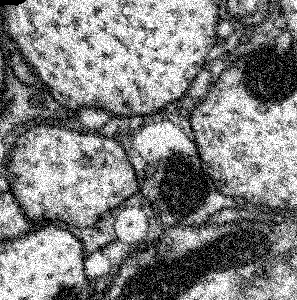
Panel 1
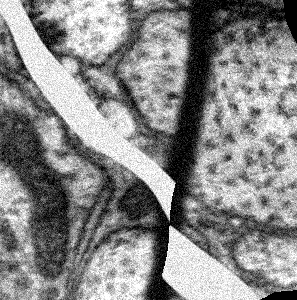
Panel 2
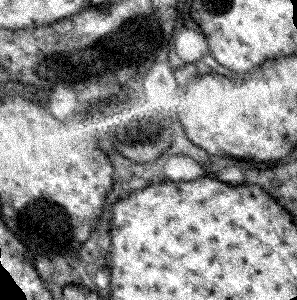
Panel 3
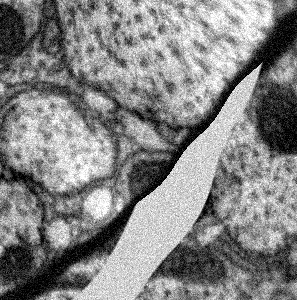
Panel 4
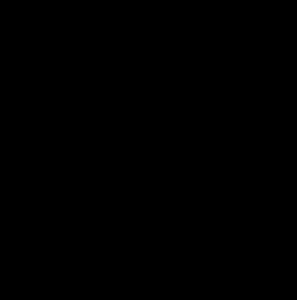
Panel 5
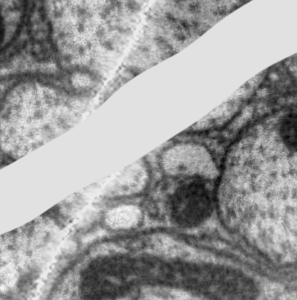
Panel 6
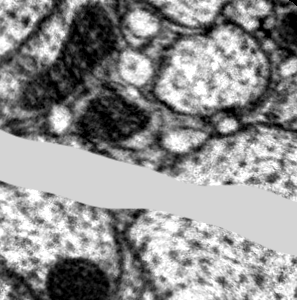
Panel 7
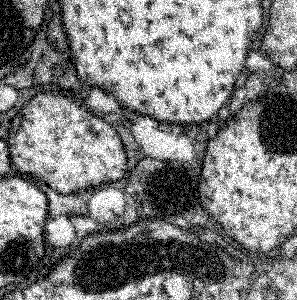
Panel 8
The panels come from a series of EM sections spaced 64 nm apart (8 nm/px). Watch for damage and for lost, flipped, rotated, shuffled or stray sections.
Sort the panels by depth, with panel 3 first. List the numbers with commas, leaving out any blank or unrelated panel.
3, 7, 4, 8, 1, 6, 2

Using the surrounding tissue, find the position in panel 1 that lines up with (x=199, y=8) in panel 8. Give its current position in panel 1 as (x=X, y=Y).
(x=153, y=1)

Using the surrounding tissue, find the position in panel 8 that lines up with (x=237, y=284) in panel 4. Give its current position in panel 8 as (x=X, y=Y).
(x=233, y=277)

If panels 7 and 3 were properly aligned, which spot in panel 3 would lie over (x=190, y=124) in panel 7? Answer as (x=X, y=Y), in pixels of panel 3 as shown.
(x=193, y=156)

